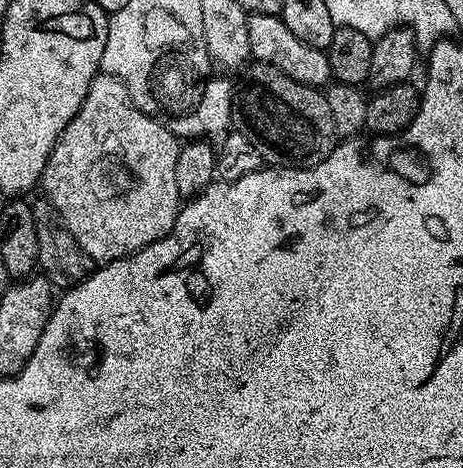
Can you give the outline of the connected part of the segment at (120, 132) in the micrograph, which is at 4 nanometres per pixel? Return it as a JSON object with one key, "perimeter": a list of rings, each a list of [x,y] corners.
{"perimeter":[[[100,71],[93,83],[89,83],[85,103],[81,103],[77,115],[73,115],[65,131],[61,131],[49,155],[49,163],[45,163],[41,189],[47,192],[44,193],[46,200],[61,211],[65,227],[73,231],[73,239],[85,247],[92,262],[106,263],[130,257],[149,247],[149,243],[166,237],[175,228],[181,208],[175,175],[180,144],[180,138],[170,133],[159,118],[150,117],[132,105],[129,91],[121,79]]]}

